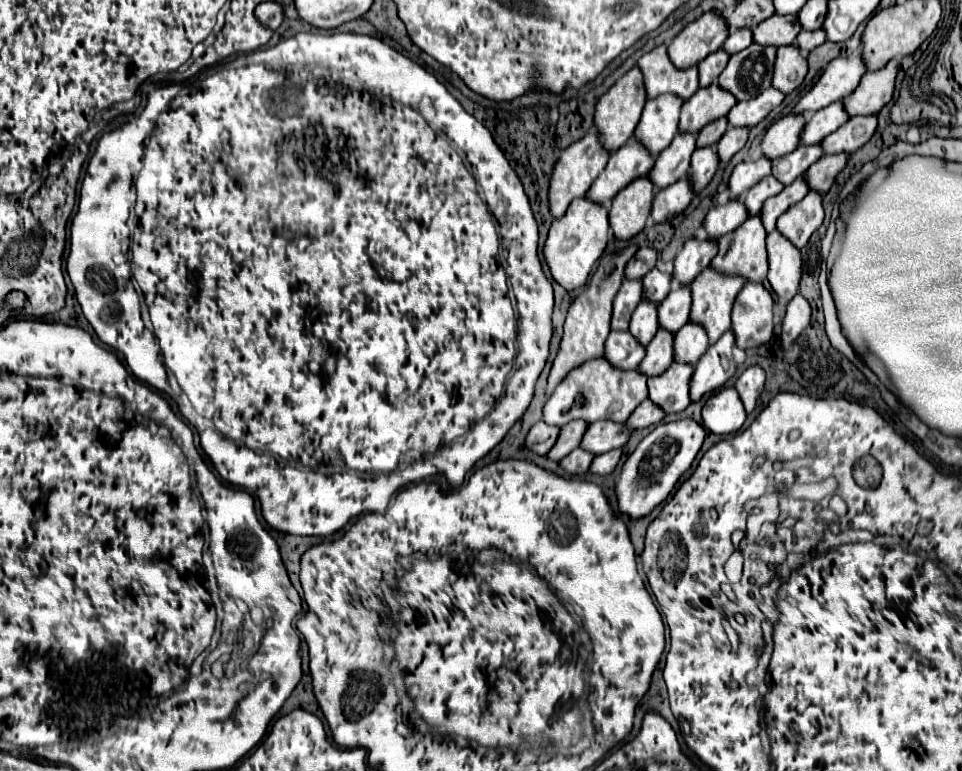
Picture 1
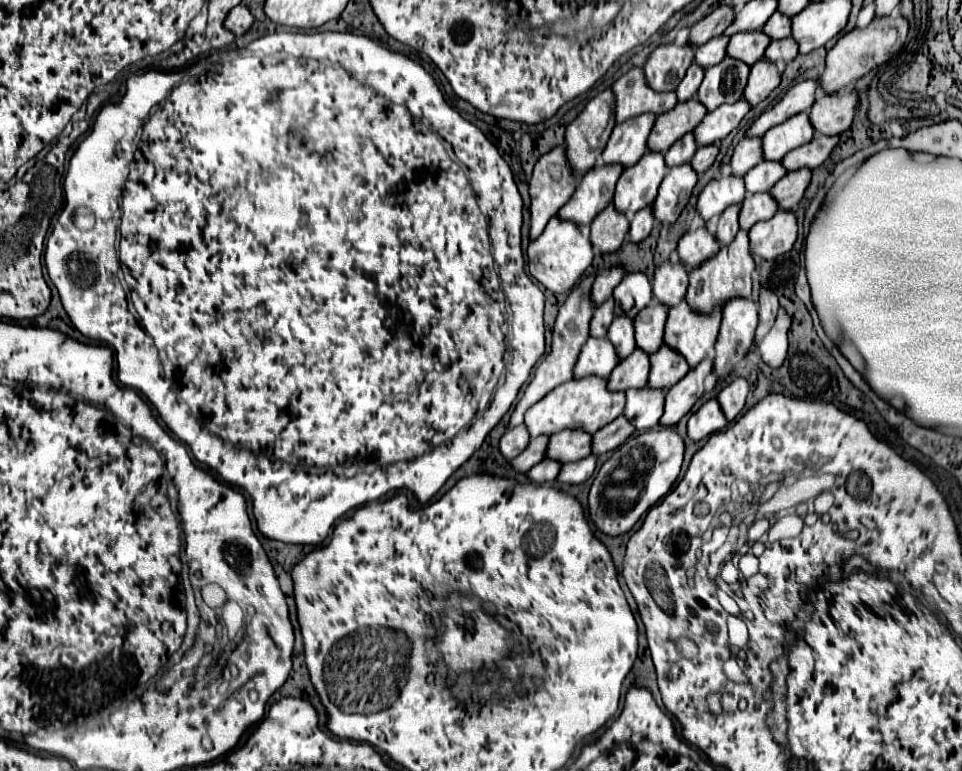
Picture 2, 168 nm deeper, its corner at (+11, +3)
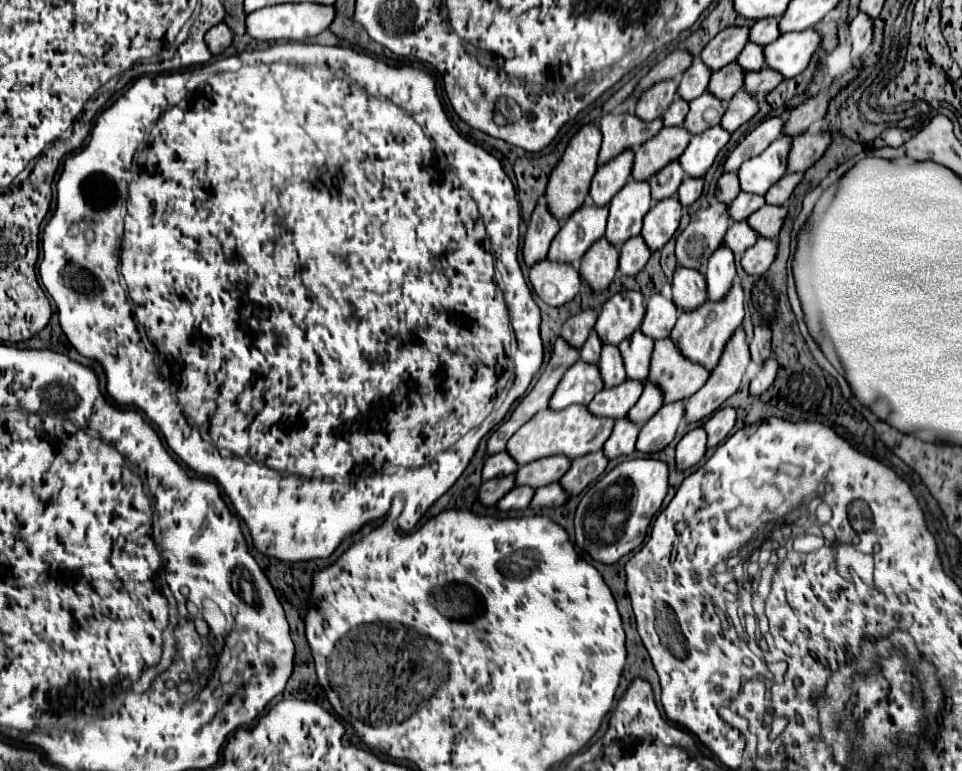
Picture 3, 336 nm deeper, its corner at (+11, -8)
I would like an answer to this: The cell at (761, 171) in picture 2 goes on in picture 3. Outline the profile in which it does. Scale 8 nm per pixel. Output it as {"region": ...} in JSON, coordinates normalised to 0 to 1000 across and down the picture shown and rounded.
{"region":[[[770,249],[760,262],[760,270],[758,270],[760,288],[768,288],[768,285],[779,283],[779,278],[783,278],[785,272],[789,272],[791,267],[795,267],[795,257],[791,252],[774,252],[774,249]]]}

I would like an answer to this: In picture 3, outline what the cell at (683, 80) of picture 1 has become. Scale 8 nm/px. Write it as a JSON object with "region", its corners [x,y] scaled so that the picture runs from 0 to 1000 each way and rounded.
{"region":[[[646,143],[639,148],[629,148],[625,153],[627,187],[623,197],[623,213],[639,205],[652,192],[662,192],[687,169],[687,153],[681,158],[666,158],[658,145]]]}

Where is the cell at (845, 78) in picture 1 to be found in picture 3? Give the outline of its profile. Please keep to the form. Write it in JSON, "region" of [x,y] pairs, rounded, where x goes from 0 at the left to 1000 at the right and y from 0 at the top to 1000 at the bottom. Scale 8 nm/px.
{"region":[[[797,153],[795,158],[791,158],[785,169],[781,169],[768,187],[766,192],[758,200],[756,210],[754,210],[754,220],[768,220],[770,213],[787,200],[791,200],[806,179],[810,179],[814,174],[814,163],[816,156],[814,153]]]}

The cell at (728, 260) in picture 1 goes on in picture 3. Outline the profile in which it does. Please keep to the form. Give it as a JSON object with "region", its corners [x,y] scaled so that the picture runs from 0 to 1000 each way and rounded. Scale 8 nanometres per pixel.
{"region":[[[764,366],[758,374],[758,381],[749,387],[749,392],[731,392],[729,397],[725,397],[725,402],[708,405],[702,425],[698,428],[698,438],[716,467],[731,472],[735,480],[741,480],[756,441],[770,423],[770,418],[772,418],[772,374],[768,366]]]}

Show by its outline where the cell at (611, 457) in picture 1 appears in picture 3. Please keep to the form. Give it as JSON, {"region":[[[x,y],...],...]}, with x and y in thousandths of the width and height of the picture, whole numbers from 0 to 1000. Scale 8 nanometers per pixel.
{"region":[[[575,625],[571,630],[562,630],[562,636],[556,638],[552,659],[560,659],[560,656],[585,656],[589,649],[591,649],[591,641],[587,641],[587,636],[583,636],[581,625]]]}

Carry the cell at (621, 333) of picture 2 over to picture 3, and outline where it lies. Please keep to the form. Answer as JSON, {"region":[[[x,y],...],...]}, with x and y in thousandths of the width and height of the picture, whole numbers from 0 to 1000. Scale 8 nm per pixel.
{"region":[[[627,449],[623,480],[625,480],[625,488],[627,488],[629,503],[637,503],[652,490],[650,472],[648,472],[648,464],[646,464],[646,457],[643,457],[641,449]]]}

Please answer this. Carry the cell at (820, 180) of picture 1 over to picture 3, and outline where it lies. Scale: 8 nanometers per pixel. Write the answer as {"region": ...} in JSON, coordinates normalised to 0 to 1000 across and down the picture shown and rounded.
{"region":[[[795,265],[787,275],[779,280],[779,293],[789,301],[789,306],[795,309],[808,309],[810,298],[816,288],[818,280],[818,267],[799,267]]]}

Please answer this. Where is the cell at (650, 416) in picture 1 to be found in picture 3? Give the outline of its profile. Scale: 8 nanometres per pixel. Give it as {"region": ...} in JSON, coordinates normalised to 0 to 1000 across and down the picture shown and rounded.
{"region":[[[621,584],[621,589],[610,589],[608,594],[598,594],[591,612],[583,620],[583,628],[587,636],[594,638],[594,643],[600,643],[612,625],[621,623],[629,607],[633,594],[629,594],[627,584]]]}

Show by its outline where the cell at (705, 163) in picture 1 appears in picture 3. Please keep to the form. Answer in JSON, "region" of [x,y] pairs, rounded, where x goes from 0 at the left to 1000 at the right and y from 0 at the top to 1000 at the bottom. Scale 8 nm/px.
{"region":[[[704,254],[700,257],[689,257],[687,262],[681,262],[675,278],[668,285],[668,298],[666,306],[673,314],[675,324],[687,324],[691,314],[702,304],[706,296],[710,267]]]}

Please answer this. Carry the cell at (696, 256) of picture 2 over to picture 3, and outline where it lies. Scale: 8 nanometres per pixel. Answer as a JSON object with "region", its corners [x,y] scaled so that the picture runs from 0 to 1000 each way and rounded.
{"region":[[[704,345],[700,355],[700,392],[706,402],[720,402],[735,389],[733,355]]]}

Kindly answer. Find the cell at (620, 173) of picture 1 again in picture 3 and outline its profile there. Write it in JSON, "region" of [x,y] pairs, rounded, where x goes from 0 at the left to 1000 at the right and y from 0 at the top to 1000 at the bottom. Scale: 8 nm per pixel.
{"region":[[[610,259],[602,272],[598,272],[587,285],[583,298],[575,309],[571,322],[571,335],[585,340],[604,337],[606,329],[612,324],[612,319],[629,304],[631,278],[633,278],[633,265],[616,267],[616,262]]]}

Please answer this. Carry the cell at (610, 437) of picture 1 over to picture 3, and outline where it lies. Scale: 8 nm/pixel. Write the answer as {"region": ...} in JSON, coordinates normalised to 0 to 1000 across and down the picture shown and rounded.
{"region":[[[583,591],[562,594],[562,599],[550,599],[550,604],[542,604],[537,610],[537,630],[548,628],[554,633],[562,633],[567,628],[579,625],[579,620],[583,620],[583,615],[591,610],[591,599],[594,597]]]}

